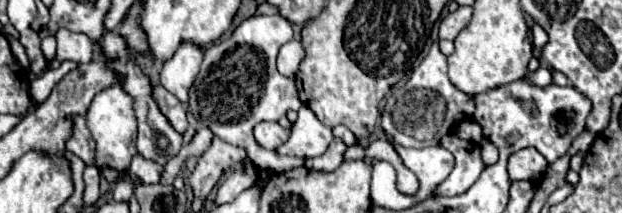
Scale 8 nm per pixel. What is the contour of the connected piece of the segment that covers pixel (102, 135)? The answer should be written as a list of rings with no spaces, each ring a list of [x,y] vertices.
[[[119,84],[99,92],[93,102],[91,108],[87,112],[87,126],[91,130],[91,136],[97,144],[95,148],[95,160],[97,166],[111,166],[117,170],[127,170],[131,164],[131,158],[137,154],[137,116],[133,110],[133,98],[129,98],[129,94],[125,94],[125,90],[121,90]]]

